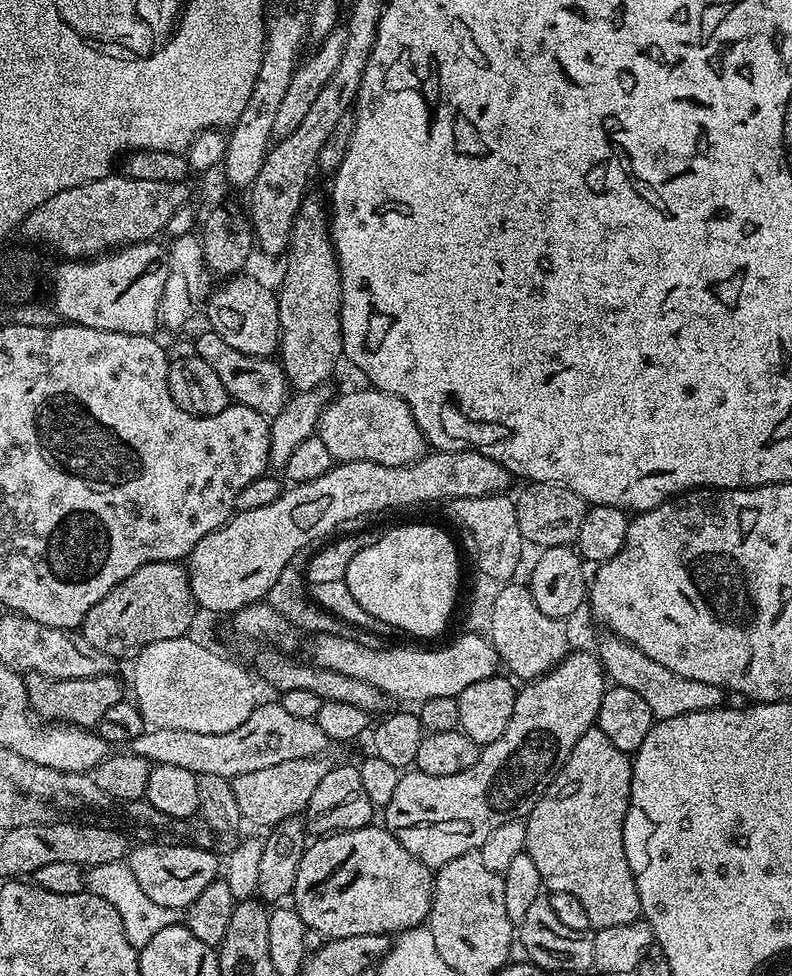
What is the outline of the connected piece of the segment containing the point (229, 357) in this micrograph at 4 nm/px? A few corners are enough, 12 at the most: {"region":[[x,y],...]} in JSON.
{"region":[[211,330],[194,354],[235,403],[277,416],[290,385],[275,359],[242,354]]}

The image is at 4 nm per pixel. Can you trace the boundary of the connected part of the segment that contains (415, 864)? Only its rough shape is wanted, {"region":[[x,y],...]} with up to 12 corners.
{"region":[[387,828],[313,839],[290,900],[320,938],[419,928],[430,869]]}

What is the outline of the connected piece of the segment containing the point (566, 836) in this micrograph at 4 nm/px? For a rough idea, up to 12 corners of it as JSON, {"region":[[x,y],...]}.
{"region":[[593,726],[526,817],[547,891],[593,929],[641,919],[632,760]]}

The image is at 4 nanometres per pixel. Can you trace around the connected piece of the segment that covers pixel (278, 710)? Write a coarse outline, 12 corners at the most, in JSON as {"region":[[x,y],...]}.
{"region":[[279,702],[226,734],[145,727],[155,766],[235,778],[320,758],[315,720]]}

